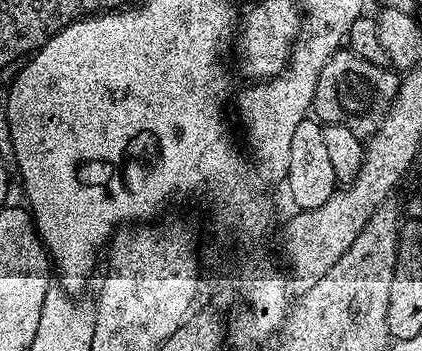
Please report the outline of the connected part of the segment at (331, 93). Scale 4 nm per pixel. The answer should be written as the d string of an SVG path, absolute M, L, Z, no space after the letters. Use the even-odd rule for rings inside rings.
M340 50L325 62L317 78L317 90L311 103L314 115L323 124L340 124L360 138L374 134L387 116L399 89L401 76L390 67L373 66L350 50Z

